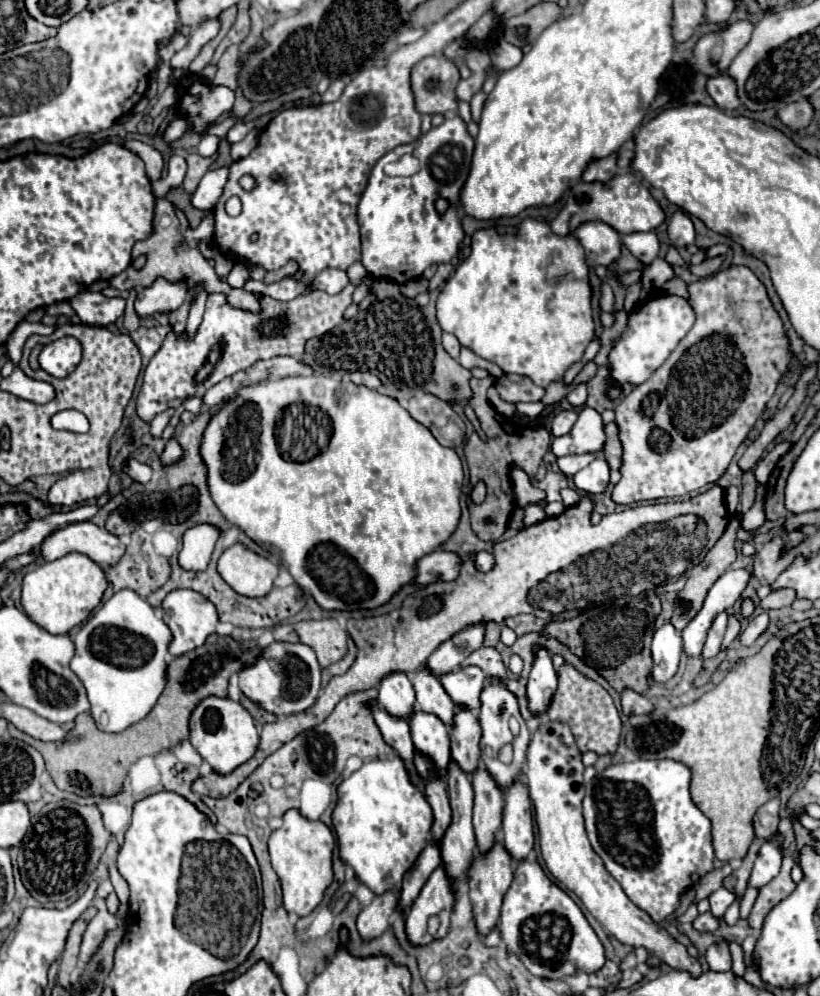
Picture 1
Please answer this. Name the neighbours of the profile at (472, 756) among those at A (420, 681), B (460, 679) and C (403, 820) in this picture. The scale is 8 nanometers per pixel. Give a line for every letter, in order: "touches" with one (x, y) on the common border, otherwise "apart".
A: touches (454, 718)
B: touches (467, 709)
C: apart

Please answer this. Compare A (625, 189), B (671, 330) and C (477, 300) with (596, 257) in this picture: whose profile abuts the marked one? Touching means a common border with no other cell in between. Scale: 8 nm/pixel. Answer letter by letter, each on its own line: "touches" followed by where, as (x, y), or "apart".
A: touches (600, 221)
B: apart
C: touches (583, 249)

